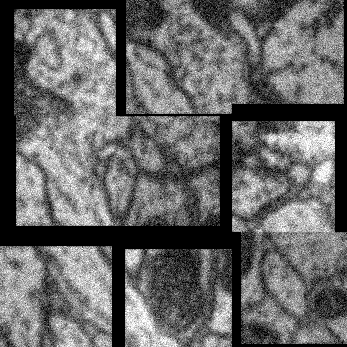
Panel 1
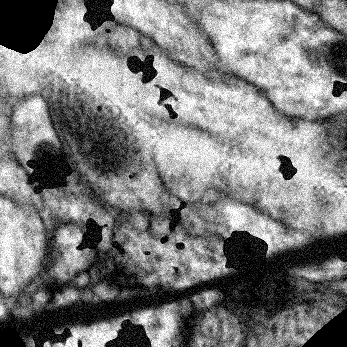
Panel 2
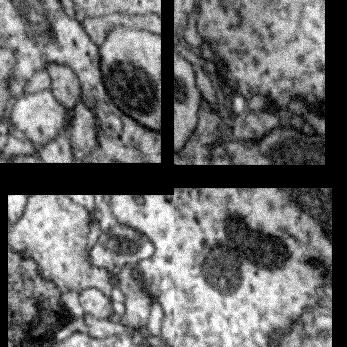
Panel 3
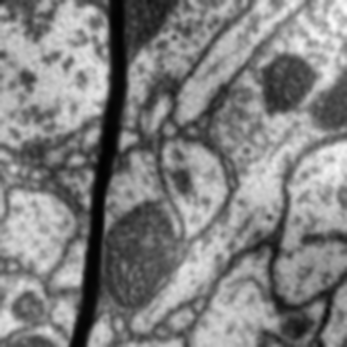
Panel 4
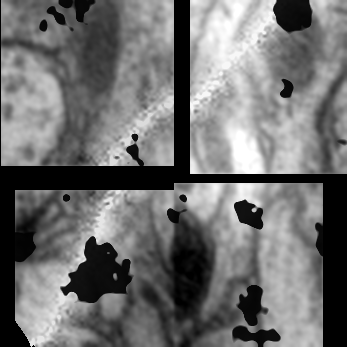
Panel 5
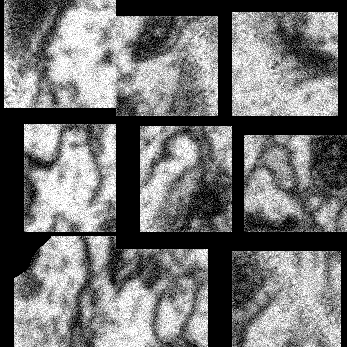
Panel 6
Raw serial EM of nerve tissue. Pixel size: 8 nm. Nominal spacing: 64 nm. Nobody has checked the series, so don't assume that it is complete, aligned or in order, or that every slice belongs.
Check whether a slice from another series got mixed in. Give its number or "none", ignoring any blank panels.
3

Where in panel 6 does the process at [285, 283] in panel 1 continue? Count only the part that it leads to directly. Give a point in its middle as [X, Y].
[178, 300]

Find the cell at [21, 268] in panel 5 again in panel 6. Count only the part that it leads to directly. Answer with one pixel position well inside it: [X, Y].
[236, 85]

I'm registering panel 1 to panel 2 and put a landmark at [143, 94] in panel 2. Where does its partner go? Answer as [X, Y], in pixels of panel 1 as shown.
[130, 297]

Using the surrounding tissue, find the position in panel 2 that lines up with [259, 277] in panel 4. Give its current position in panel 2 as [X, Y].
[203, 47]

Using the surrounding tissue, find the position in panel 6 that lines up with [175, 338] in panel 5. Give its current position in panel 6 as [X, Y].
[324, 222]

